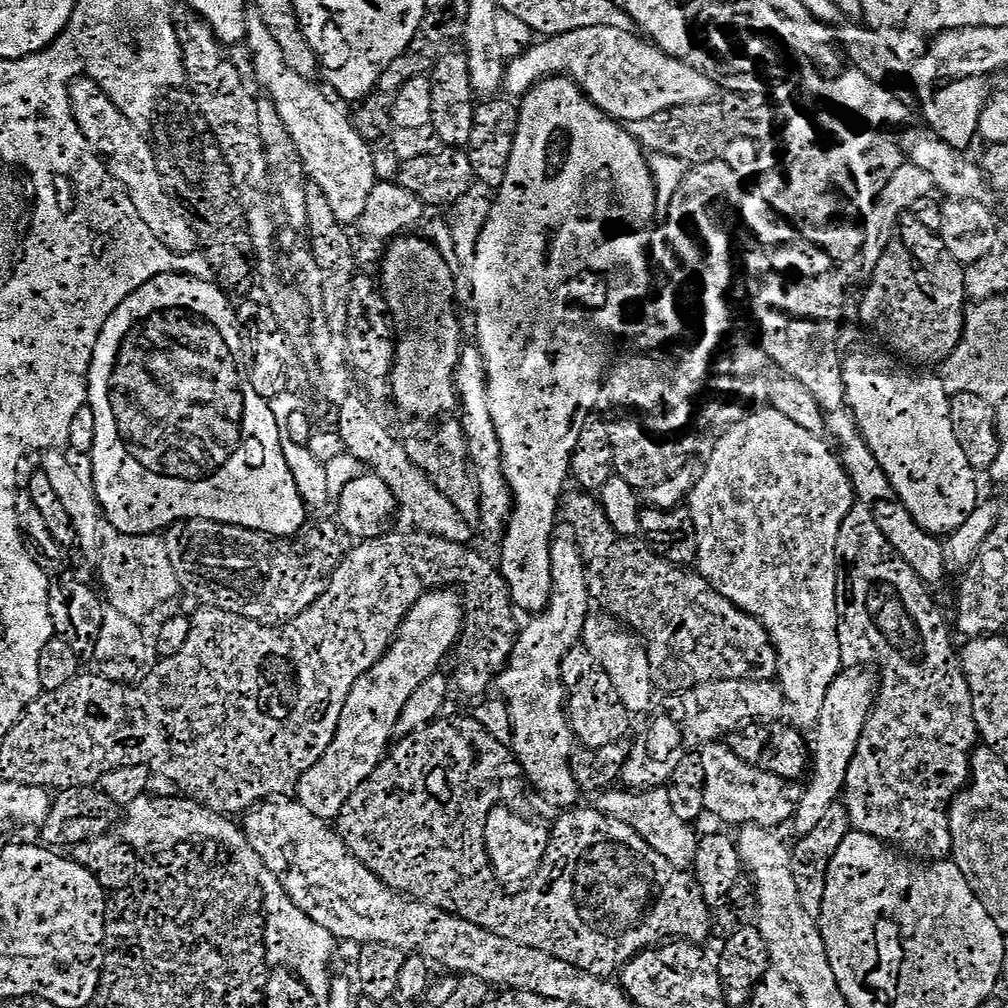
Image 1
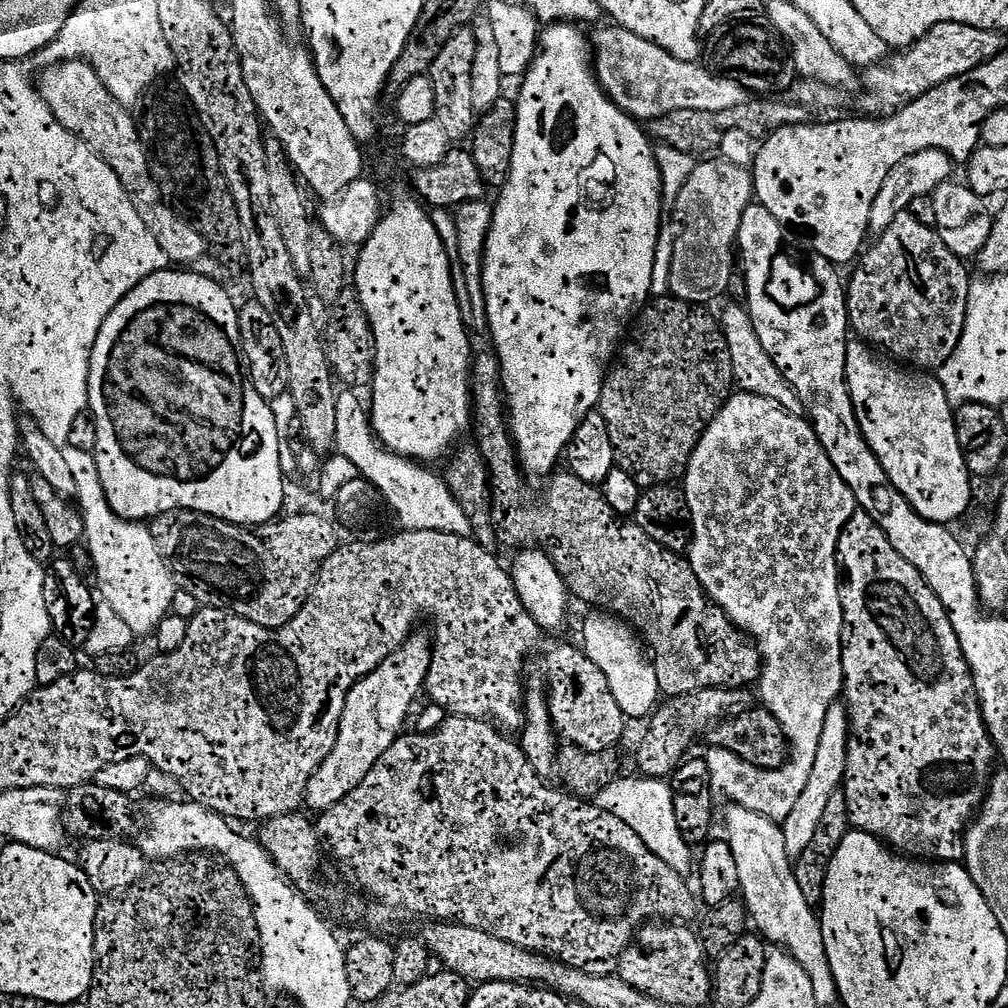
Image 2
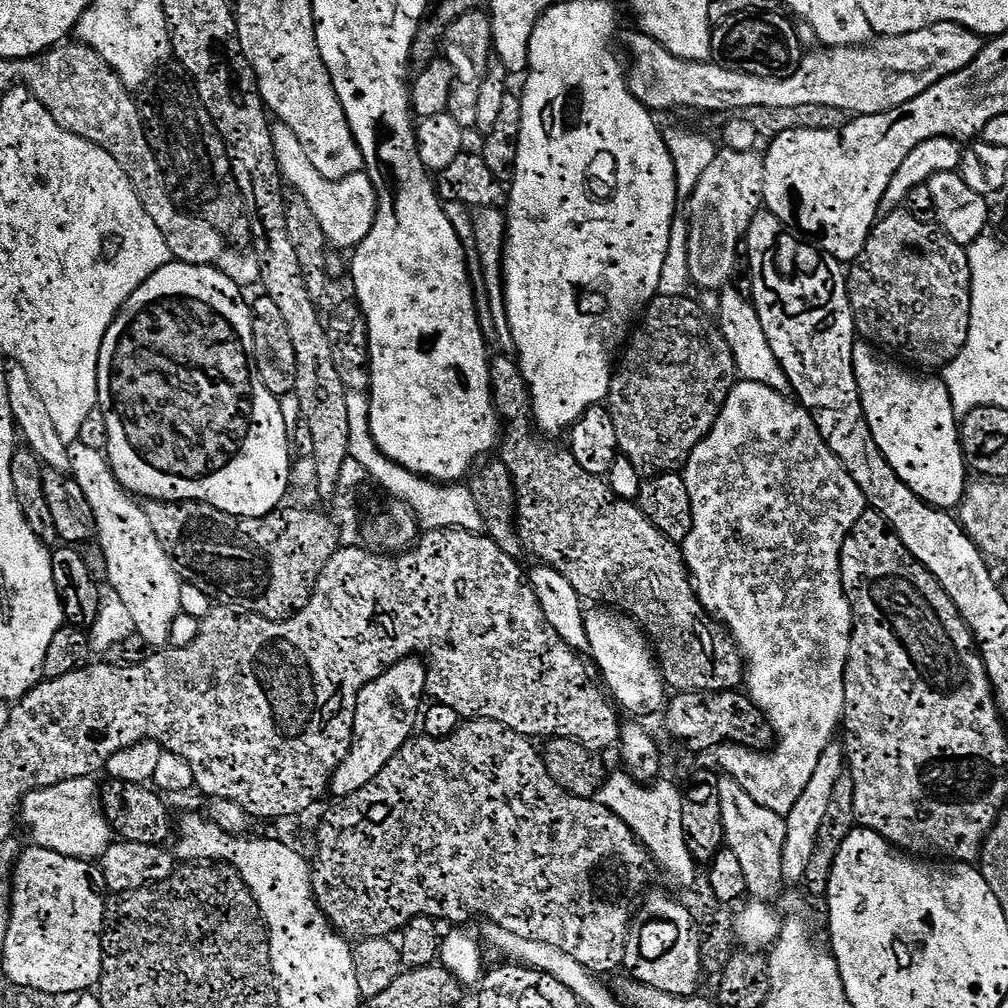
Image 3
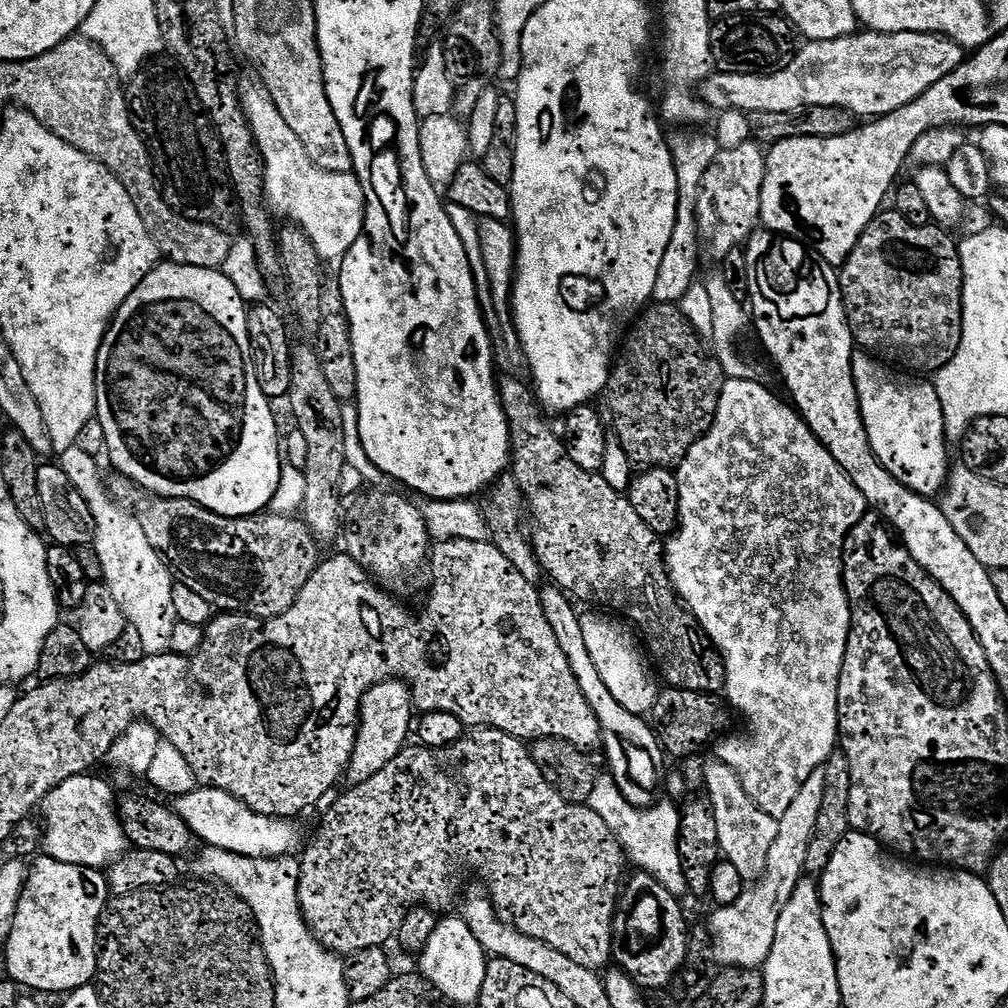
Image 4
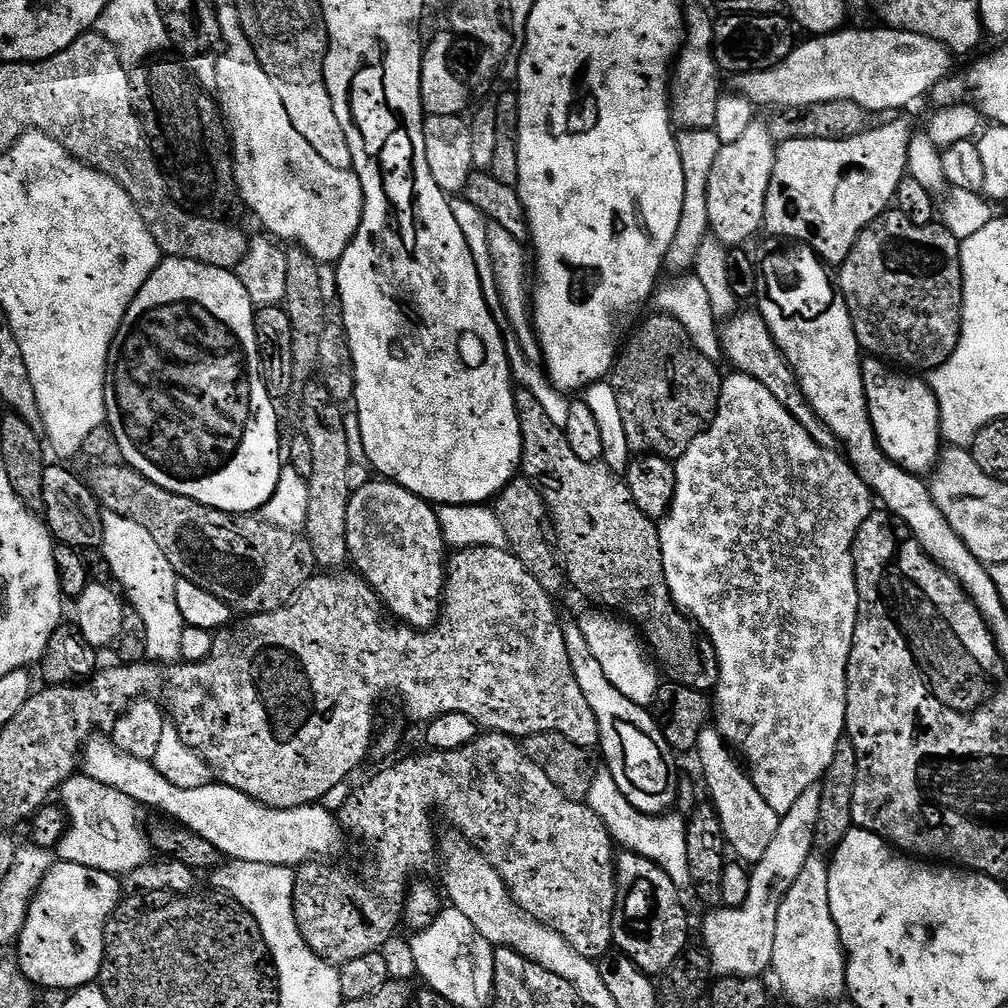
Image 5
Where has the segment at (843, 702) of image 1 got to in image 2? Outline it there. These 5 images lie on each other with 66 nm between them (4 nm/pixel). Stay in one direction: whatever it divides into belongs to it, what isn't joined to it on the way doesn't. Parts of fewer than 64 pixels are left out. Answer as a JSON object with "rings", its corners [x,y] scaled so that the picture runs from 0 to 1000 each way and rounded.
{"rings":[[[833,696],[825,698],[823,706],[819,708],[819,717],[815,720],[815,732],[812,735],[812,748],[808,752],[808,765],[800,776],[800,784],[796,784],[788,804],[784,804],[784,808],[776,815],[782,849],[787,851],[794,849],[796,843],[804,839],[804,834],[808,832],[808,826],[812,823],[812,814],[815,812],[823,791],[834,785],[841,755],[842,729],[843,715],[840,701]]]}

